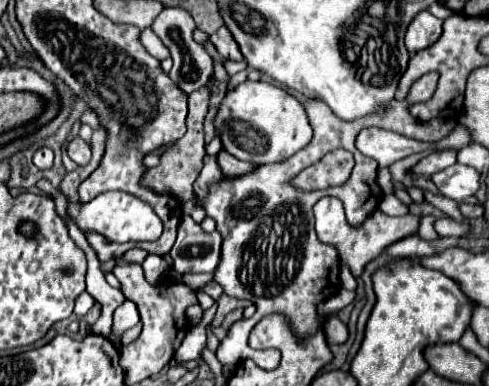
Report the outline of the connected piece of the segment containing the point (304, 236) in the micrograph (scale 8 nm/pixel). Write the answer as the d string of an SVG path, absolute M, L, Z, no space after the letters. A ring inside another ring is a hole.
M310 100L308 104L304 104L304 108L314 128L314 138L304 150L300 150L298 154L294 154L284 162L258 166L252 174L234 180L222 178L218 184L210 188L208 198L202 200L206 214L216 220L216 230L222 234L222 260L214 270L214 280L224 288L228 296L248 298L256 304L256 314L234 322L226 338L220 342L216 356L224 366L234 366L246 360L248 334L254 328L254 324L268 314L282 314L288 320L292 332L296 332L300 340L310 338L318 332L320 320L316 314L316 304L340 290L340 278L338 278L340 260L334 246L322 244L316 238L312 206L324 196L336 196L344 204L348 222L352 226L358 226L364 222L368 214L374 212L374 208L382 200L382 192L374 184L378 164L354 148L354 140L358 132L368 126L378 126L408 138L436 142L444 138L450 132L450 128L456 124L446 120L430 120L422 124L420 120L410 116L408 102L398 102L398 100L394 100L388 112L384 112L382 116L366 116L354 122L340 120L320 100ZM338 148L350 150L356 160L348 184L334 186L328 190L316 190L308 194L302 194L286 184L300 170L308 168L310 164L316 164L328 152Z

